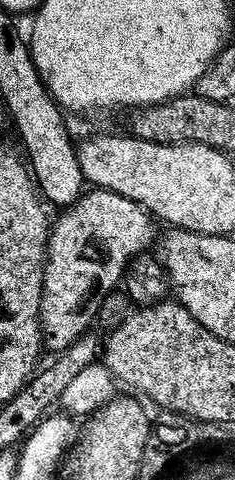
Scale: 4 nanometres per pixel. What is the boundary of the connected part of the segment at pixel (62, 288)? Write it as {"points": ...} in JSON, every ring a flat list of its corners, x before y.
{"points":[[89,189,82,194,80,199,75,200,71,206,64,208,60,212,58,219,54,218,51,223,51,230,49,232,49,251,45,255,45,284,43,285,43,293,41,294,41,334,43,336,43,343,46,348,54,347,54,352,60,353,66,347,71,346,80,335,86,334,85,327,90,322,91,324,97,318,97,311,101,307,103,297,107,297,107,293,114,290,122,282,123,276,126,274,129,261,134,255,140,255,146,250,145,247,153,239,154,220,151,218,145,208,139,206,135,201,131,201,127,197,123,197,119,193,111,193,110,191,103,191,100,189]]}

